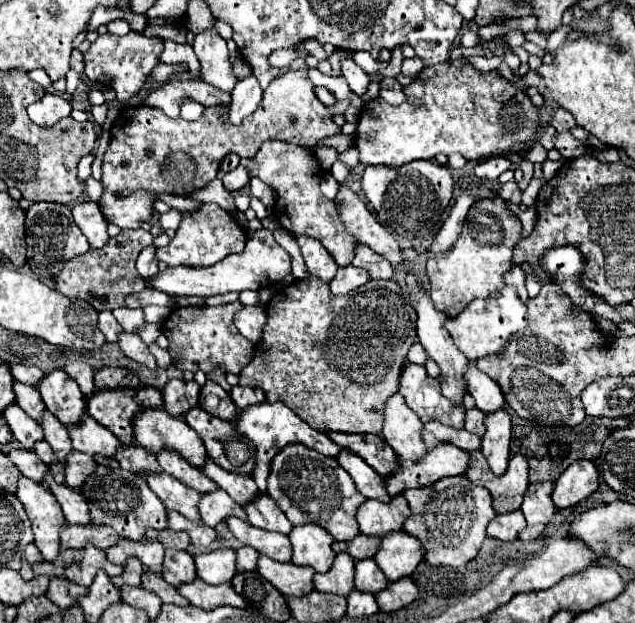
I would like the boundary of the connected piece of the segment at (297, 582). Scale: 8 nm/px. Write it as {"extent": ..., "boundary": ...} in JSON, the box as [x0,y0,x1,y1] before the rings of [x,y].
{"extent":[257,556,313,596],"boundary":[[[259,556],[257,572],[269,580],[285,596],[305,596],[313,590],[313,574],[309,566],[295,566],[291,562],[275,562],[267,556]]]}

